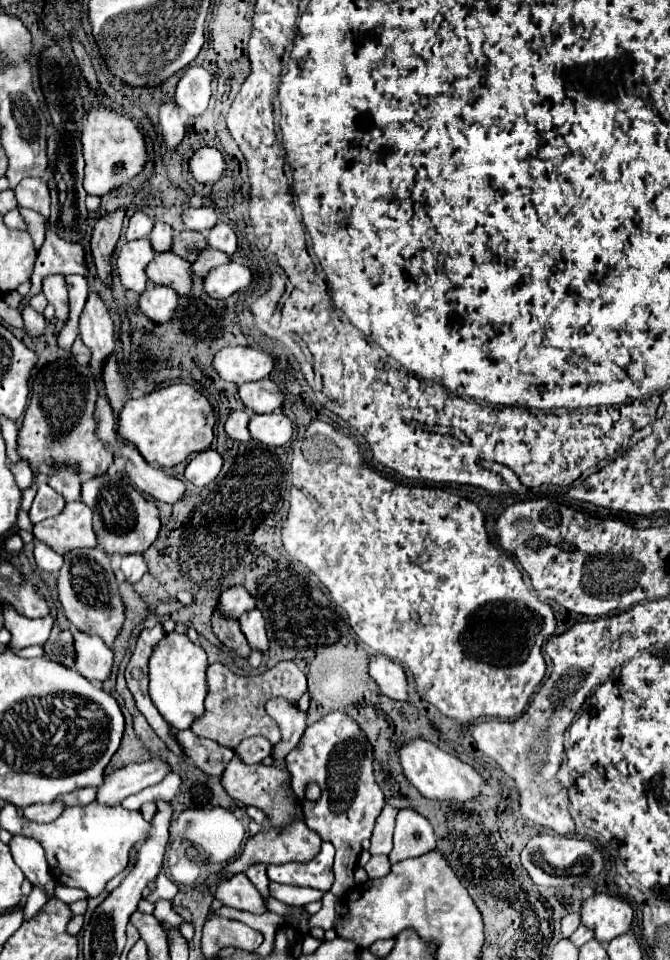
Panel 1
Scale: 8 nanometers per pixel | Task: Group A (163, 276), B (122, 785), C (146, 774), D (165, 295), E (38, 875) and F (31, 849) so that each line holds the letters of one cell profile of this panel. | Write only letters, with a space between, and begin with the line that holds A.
A
B C
D
E F

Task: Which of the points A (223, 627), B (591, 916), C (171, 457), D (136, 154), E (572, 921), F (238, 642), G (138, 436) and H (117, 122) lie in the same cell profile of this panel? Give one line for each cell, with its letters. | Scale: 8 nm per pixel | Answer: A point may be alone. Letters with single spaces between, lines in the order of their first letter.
A F
B
C G
D H
E

